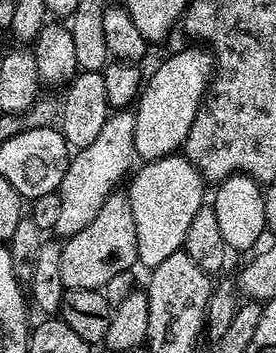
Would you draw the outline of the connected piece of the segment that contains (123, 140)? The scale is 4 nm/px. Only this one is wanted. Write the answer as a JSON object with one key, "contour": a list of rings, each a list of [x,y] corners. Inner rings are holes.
{"contour":[[[132,108],[110,112],[107,123],[103,123],[97,138],[88,147],[76,150],[69,158],[69,166],[58,192],[59,219],[52,232],[58,238],[68,239],[83,231],[83,227],[87,227],[87,223],[91,223],[91,219],[99,215],[99,207],[103,207],[109,196],[118,192],[120,185],[117,184],[121,177],[130,176],[134,168],[133,161],[135,162],[135,112]]]}

